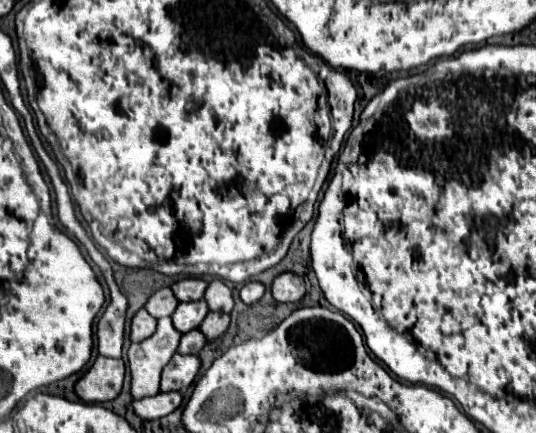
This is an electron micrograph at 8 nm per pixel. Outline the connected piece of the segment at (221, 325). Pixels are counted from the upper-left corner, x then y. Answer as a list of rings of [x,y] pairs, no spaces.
[[[210,312],[210,314],[202,320],[202,324],[198,326],[198,330],[206,336],[206,340],[216,340],[216,338],[220,338],[220,336],[226,332],[228,324],[230,324],[230,316],[228,316],[228,314]]]

